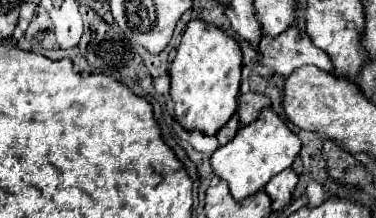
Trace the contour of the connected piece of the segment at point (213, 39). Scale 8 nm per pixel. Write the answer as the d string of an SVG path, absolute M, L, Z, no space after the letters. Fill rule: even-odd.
M202 19L190 21L170 65L170 97L174 101L178 123L184 129L200 129L206 135L216 135L238 107L240 69L242 51L234 37Z

